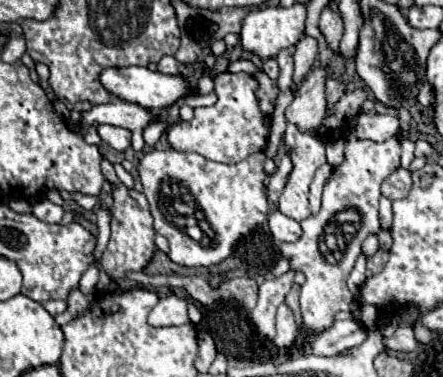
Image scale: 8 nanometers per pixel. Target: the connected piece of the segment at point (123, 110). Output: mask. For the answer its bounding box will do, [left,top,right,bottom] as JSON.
[82,100,158,152]

